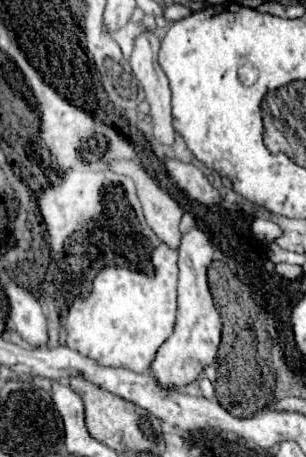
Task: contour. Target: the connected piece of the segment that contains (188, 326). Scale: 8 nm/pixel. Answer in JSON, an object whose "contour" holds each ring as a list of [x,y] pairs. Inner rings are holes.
{"contour":[[[197,226],[183,236],[183,242],[179,248],[179,288],[177,288],[179,312],[177,312],[175,332],[159,348],[151,366],[161,386],[189,384],[203,372],[205,366],[215,362],[219,336],[221,336],[221,318],[207,286],[207,268],[213,262],[213,254],[215,254],[215,248],[209,236],[201,232]]]}

